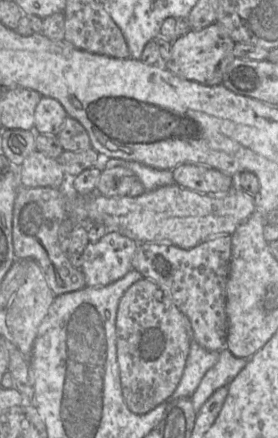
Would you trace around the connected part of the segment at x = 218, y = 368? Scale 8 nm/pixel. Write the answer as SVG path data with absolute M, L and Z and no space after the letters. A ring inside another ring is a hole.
M228 349L221 350L218 361L205 373L190 397L195 412L200 410L217 389L229 385L250 359L251 357L236 357Z

